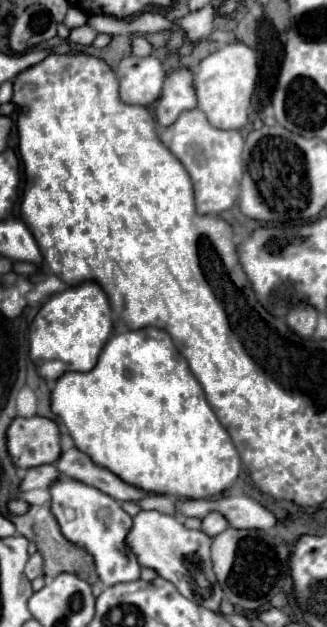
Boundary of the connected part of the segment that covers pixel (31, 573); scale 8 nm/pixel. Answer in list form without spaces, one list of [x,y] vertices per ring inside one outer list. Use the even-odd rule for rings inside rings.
[[[40,552],[32,554],[28,564],[26,564],[26,578],[34,580],[36,576],[42,576],[42,556],[40,556]]]

